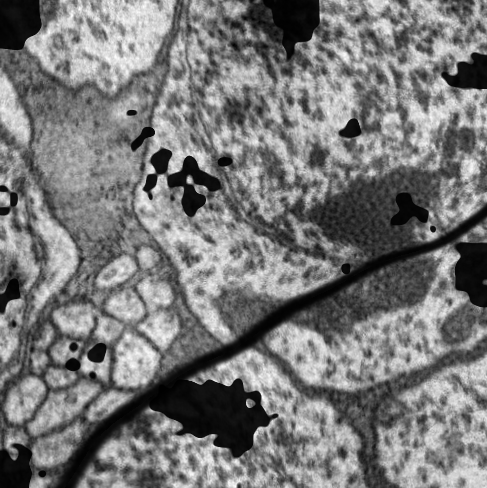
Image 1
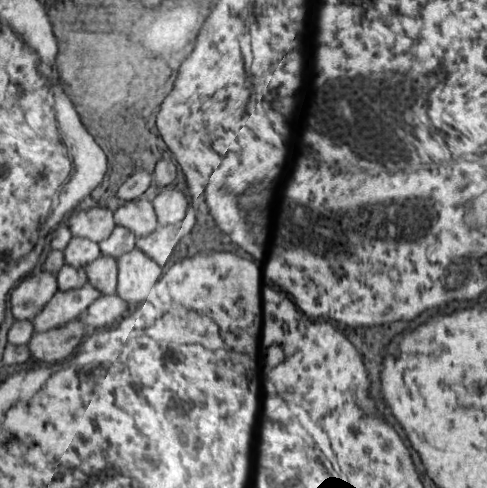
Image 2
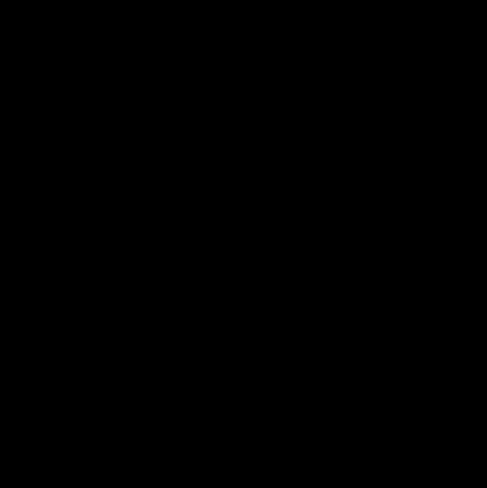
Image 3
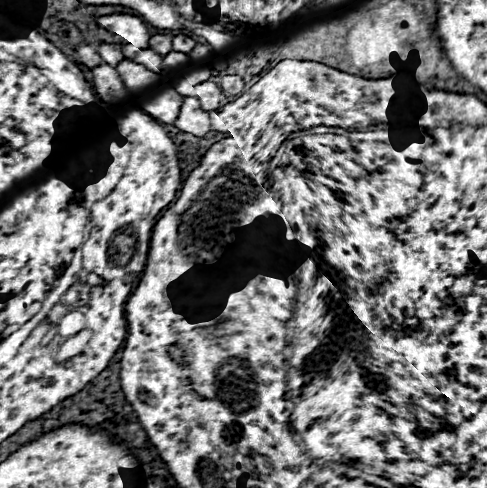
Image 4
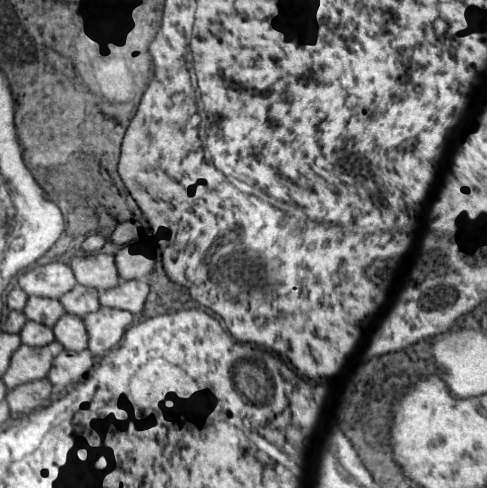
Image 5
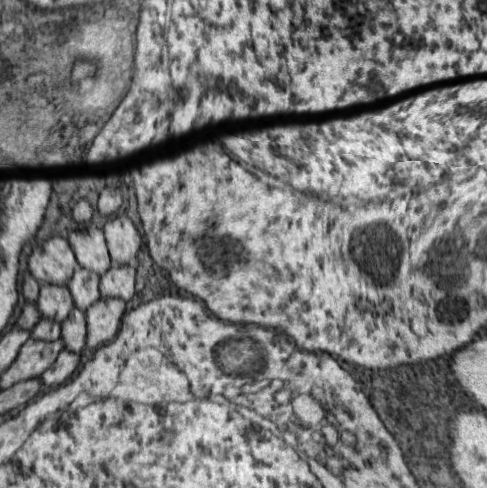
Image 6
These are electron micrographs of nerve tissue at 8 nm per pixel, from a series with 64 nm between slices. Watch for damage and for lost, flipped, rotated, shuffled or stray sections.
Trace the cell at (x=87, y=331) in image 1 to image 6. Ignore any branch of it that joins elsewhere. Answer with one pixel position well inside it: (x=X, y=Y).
(x=55, y=263)

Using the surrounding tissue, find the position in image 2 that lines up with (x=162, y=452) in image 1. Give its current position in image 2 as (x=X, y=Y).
(x=187, y=380)

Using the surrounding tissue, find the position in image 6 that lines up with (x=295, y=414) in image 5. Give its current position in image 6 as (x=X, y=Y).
(x=281, y=378)

